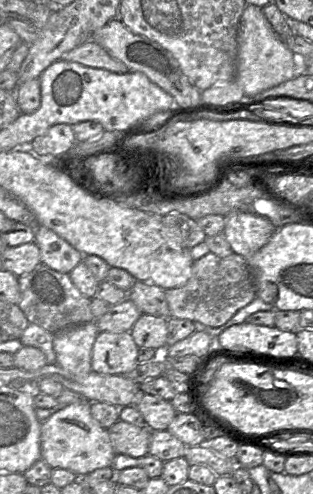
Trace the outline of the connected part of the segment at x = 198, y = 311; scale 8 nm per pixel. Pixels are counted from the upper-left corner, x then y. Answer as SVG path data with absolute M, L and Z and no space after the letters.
M209 252L194 261L190 279L181 287L166 289L165 297L170 317L219 327L251 303L257 295L254 274L248 260L234 252L227 257Z

